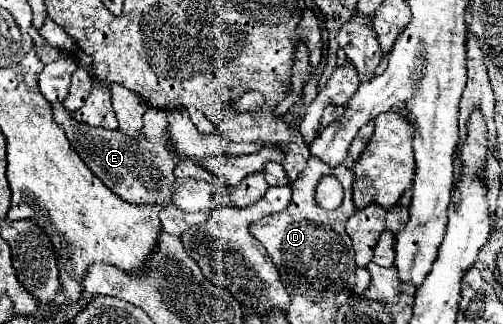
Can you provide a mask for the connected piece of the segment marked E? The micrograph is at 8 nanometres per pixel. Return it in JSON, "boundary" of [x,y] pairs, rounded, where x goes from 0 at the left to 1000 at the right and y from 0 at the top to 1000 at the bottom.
{"boundary":[[[121,321],[105,327],[105,370],[129,401],[133,432],[161,481],[161,494],[177,512],[177,525],[237,611],[260,630],[336,630],[344,525],[352,500],[372,481],[360,481],[336,438],[328,340],[300,333],[300,352],[292,352],[290,389],[284,398],[292,438],[284,444],[260,438],[241,401],[221,407],[209,395],[181,395],[177,383],[161,383],[145,370]]]}

